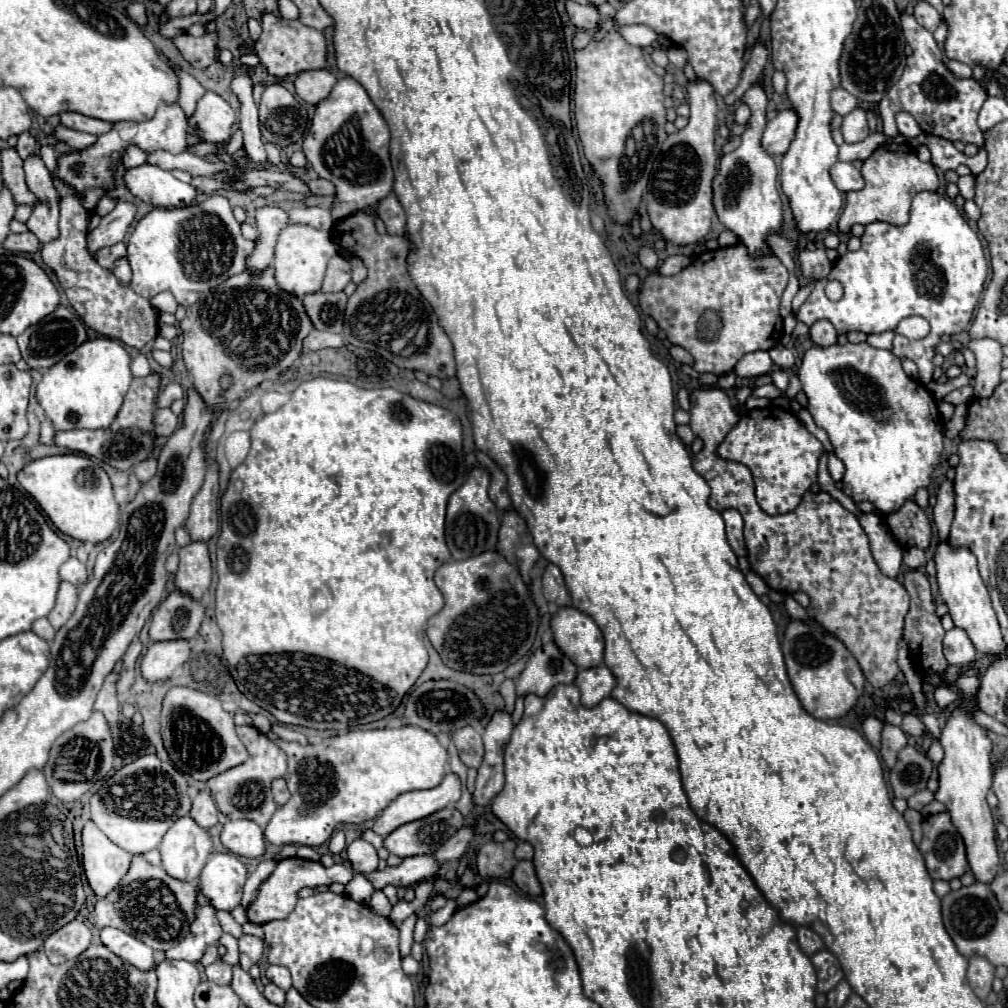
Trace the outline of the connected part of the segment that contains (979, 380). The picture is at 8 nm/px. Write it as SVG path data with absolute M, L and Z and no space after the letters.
M971 340L967 348L973 350L977 358L977 376L975 376L975 398L989 398L993 390L1001 384L1001 346L995 340Z

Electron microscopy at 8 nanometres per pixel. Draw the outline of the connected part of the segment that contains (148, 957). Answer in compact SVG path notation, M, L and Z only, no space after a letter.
M103 928L99 936L101 936L101 942L123 962L139 970L155 970L153 950L143 942L139 942L137 938L131 938L119 928Z

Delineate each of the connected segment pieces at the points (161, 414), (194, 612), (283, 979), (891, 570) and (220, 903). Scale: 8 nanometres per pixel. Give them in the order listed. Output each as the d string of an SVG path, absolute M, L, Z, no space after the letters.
M169 408L155 410L153 426L155 426L155 430L153 430L155 436L171 436L175 432L175 428L179 426L179 416L175 416Z
M179 590L169 594L153 612L149 638L151 642L163 640L191 640L201 626L205 608L193 598L183 598Z
M269 966L265 976L269 978L269 982L273 982L275 986L279 986L281 990L289 990L291 988L291 974L287 968L283 966Z
M861 514L859 524L863 526L863 530L869 536L871 552L873 552L873 558L875 558L879 570L889 578L897 578L899 570L901 570L901 562L903 562L901 560L903 550L891 538L891 534L887 534L887 526L885 526L883 518L877 518L875 514Z
M213 854L199 876L199 890L215 910L231 912L241 902L247 868L239 856Z

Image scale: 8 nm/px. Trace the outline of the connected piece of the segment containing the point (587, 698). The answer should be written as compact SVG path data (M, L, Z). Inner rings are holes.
M595 666L581 670L575 678L575 684L581 692L583 706L591 708L611 694L611 690L615 688L615 676L607 666Z

